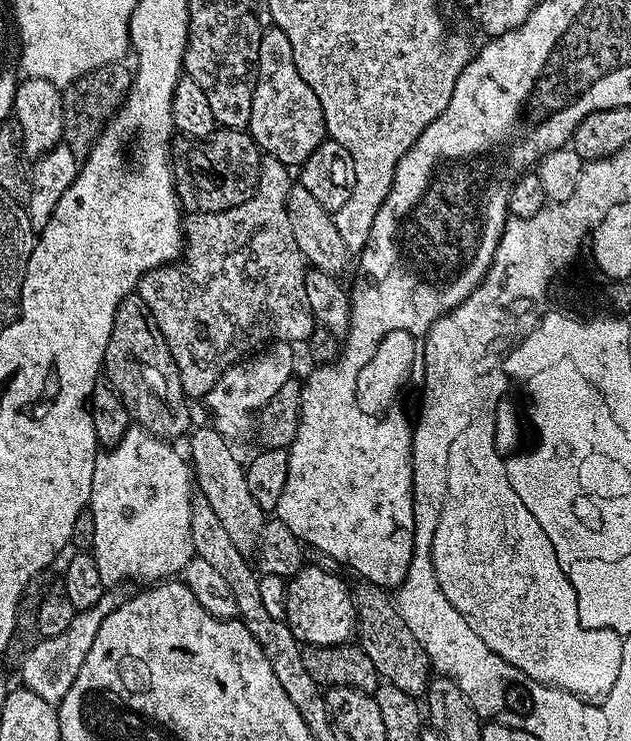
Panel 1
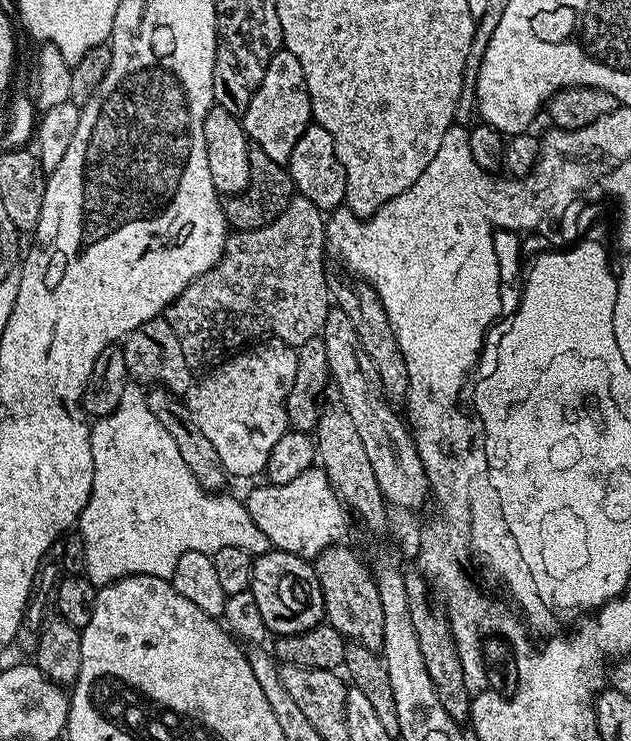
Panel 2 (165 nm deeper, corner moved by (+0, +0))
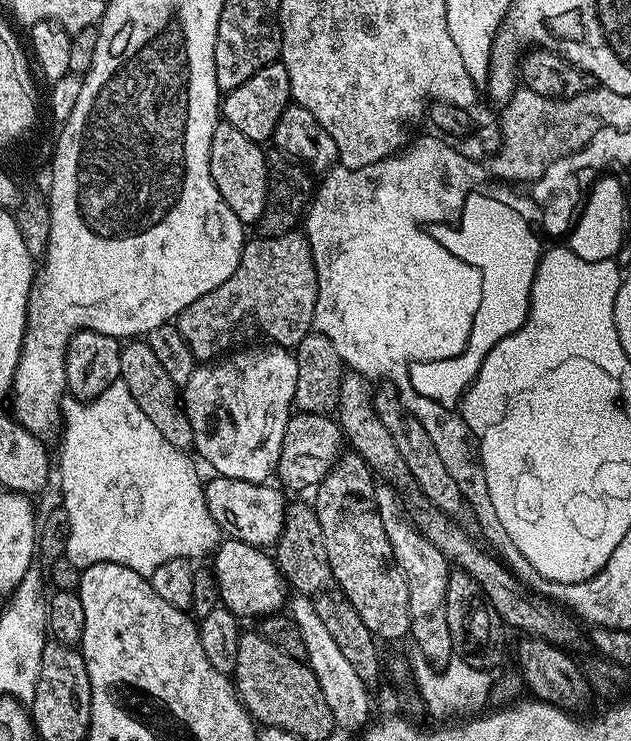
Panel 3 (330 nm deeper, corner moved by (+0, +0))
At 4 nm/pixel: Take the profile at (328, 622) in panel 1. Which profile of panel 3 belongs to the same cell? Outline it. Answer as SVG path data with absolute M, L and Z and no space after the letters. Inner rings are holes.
M239 538L225 539L214 553L216 568L220 571L218 578L219 599L223 607L229 608L237 617L256 616L255 618L272 618L284 604L286 581L280 565L263 547L245 544Z

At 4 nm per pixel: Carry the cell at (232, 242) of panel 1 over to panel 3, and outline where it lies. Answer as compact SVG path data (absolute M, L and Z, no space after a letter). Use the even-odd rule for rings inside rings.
M303 231L283 232L281 236L265 236L249 239L244 245L238 270L222 282L210 294L202 294L178 317L178 327L186 346L200 362L212 362L221 355L220 328L224 332L244 332L252 320L268 328L269 341L289 350L295 349L302 338L313 331L312 305L315 296L312 261L309 259L309 243Z

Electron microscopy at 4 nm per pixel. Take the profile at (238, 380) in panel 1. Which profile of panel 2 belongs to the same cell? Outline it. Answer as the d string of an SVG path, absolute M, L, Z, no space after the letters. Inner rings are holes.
M272 338L229 355L223 364L205 371L186 394L194 426L218 450L229 477L261 475L267 469L270 450L290 428L288 395L294 386L294 374L298 374L296 348Z

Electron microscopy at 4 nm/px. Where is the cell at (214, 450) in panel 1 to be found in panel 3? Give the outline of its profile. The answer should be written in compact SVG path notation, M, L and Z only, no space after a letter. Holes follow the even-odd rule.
M136 338L123 345L120 354L120 379L126 382L126 386L130 386L130 394L134 402L138 402L142 414L146 414L146 418L150 418L150 422L154 422L154 426L162 430L170 443L181 450L193 447L192 427L183 410L178 386L172 381L170 374L166 374L162 362L154 358L154 350L150 350L150 346L143 339Z

